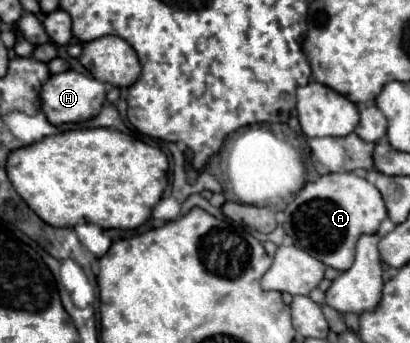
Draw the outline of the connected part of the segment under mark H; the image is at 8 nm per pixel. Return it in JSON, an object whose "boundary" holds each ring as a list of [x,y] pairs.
{"boundary":[[[66,70],[66,72],[50,76],[50,80],[42,86],[42,92],[40,92],[42,110],[48,118],[48,122],[54,126],[76,124],[76,122],[94,118],[100,112],[100,108],[104,106],[104,100],[106,100],[106,84],[96,80],[90,74],[80,74],[74,70]]]}

